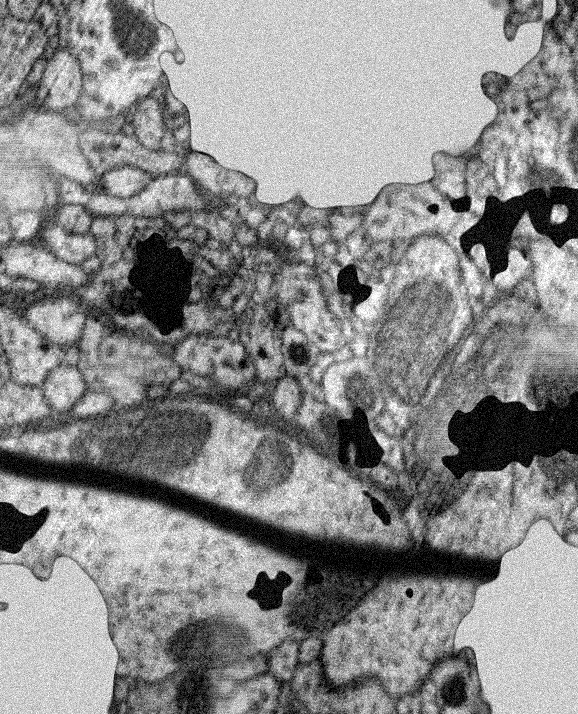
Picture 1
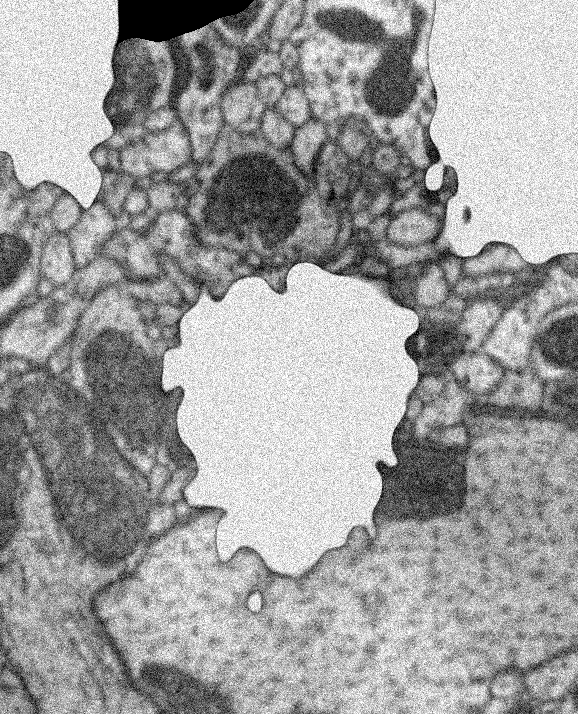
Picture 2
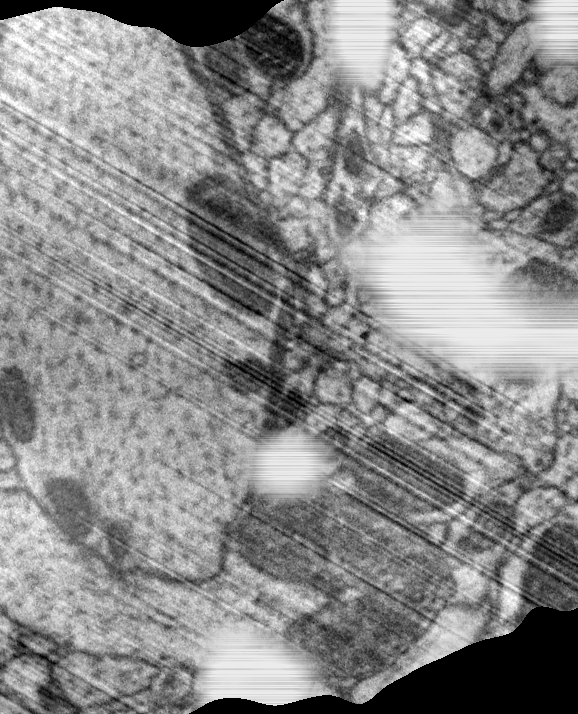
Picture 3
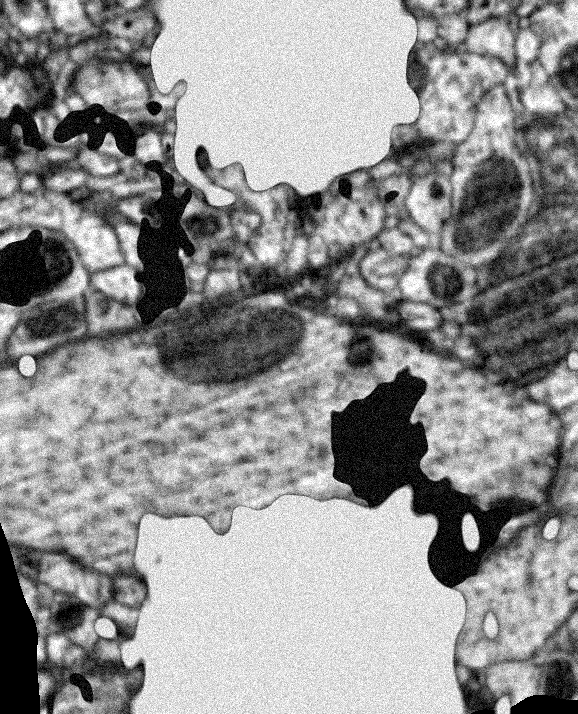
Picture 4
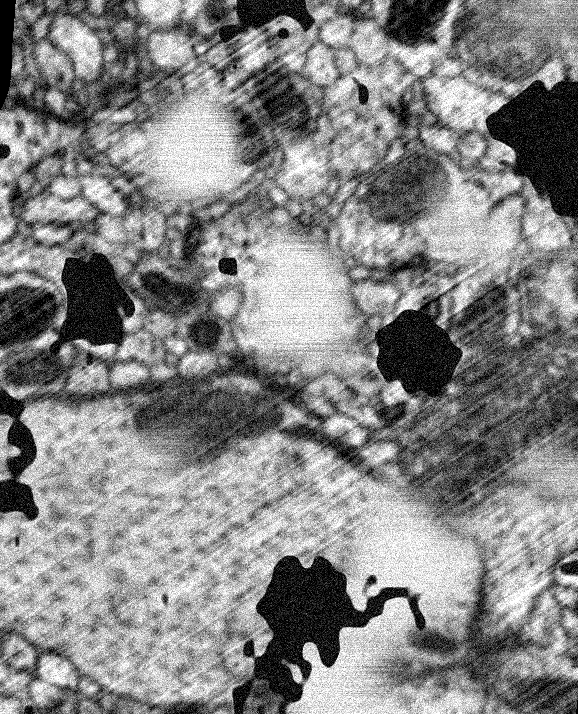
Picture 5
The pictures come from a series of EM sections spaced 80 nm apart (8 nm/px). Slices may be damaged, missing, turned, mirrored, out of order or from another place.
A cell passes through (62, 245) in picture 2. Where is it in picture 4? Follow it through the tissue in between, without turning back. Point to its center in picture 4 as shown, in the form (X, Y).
(536, 94)

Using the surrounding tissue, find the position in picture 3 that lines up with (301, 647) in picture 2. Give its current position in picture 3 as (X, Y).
(101, 382)

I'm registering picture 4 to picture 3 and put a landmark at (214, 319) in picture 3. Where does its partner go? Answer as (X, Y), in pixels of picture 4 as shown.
(295, 374)

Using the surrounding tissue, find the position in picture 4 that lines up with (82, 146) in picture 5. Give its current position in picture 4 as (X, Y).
(69, 92)

